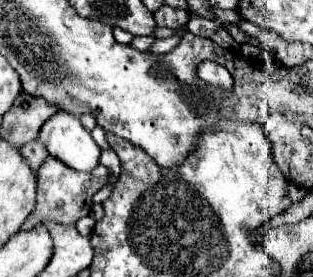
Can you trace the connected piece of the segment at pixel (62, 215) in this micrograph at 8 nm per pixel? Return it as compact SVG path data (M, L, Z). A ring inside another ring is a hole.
M48 157L40 171L38 171L38 187L36 187L36 207L34 211L30 213L30 217L24 221L22 229L32 229L36 227L40 221L44 219L54 219L54 221L60 221L60 223L70 223L70 225L76 225L78 219L90 215L90 209L92 209L92 195L102 189L108 181L108 175L110 171L102 165L98 165L94 171L90 173L78 173L70 167L66 167L64 163L60 163L58 159L54 157Z

